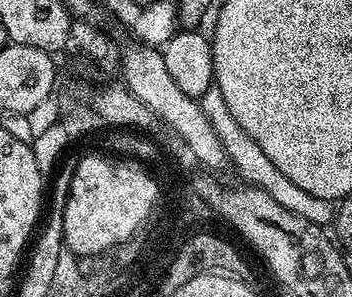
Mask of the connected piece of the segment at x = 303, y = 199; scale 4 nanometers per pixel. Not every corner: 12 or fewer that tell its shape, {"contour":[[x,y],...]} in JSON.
{"contour":[[215,84],[199,101],[238,179],[325,228],[334,203],[287,180]]}

